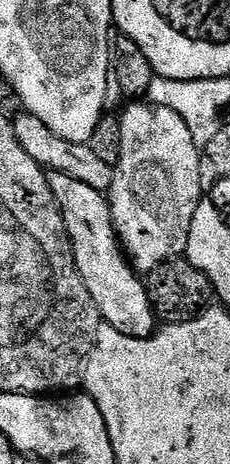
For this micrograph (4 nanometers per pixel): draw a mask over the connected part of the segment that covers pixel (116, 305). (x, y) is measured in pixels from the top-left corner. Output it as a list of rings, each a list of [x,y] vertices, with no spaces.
[[[62,174],[57,179],[58,182],[51,183],[52,195],[62,209],[62,224],[70,241],[74,265],[82,272],[95,309],[117,328],[121,337],[143,338],[153,335],[158,328],[158,316],[152,311],[145,281],[132,273],[131,266],[124,261],[125,253],[116,249],[118,241],[112,227],[108,196],[101,189],[91,188],[72,176]]]

